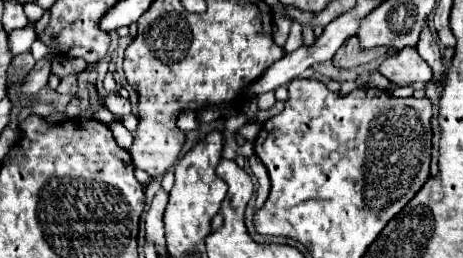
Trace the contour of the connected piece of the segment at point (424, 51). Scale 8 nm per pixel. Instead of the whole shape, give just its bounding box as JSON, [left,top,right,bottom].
[416,27,446,79]

